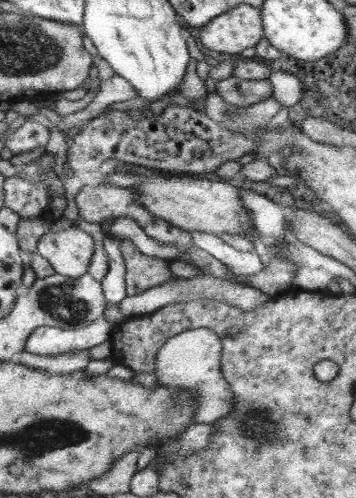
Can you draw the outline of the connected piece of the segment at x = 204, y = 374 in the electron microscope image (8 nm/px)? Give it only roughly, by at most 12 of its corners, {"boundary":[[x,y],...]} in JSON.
{"boundary":[[207,328],[156,353],[158,382],[193,398],[197,423],[230,414],[222,345]]}

